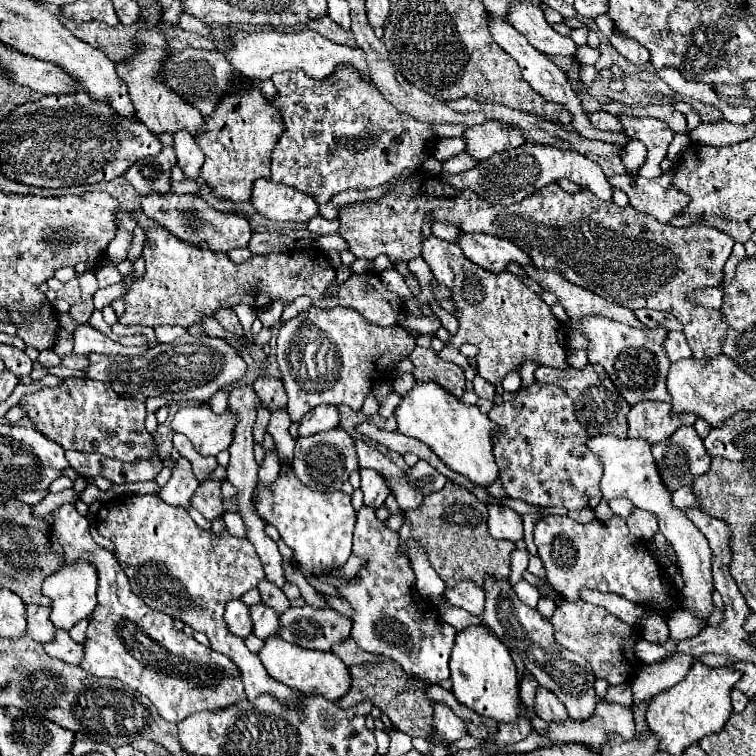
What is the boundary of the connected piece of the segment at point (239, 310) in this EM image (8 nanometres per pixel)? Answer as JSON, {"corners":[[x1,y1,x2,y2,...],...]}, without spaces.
{"corners":[[239,304,234,308,234,311,236,312,240,323,242,324,245,332,245,334,242,336,242,339,244,339,244,342,246,342,246,332,250,331,254,320,257,318,257,309,254,309,249,305]]}

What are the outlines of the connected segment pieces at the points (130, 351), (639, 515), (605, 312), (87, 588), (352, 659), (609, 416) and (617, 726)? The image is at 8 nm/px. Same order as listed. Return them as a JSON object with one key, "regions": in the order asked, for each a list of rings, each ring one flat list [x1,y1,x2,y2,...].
{"regions":[[[80,325,74,331,74,353,78,355,88,355,88,353,106,353,106,355,140,355,148,347,124,347,110,337,102,335,90,325]],[[634,509,630,513,630,517,626,519,626,523,628,523,628,529,632,531,632,535,646,539,646,541,650,541,658,531,656,517,644,509]],[[524,265,522,267,542,289,552,291,558,301,562,303,562,307,566,309,570,319,580,319,586,315,602,315,620,323,626,323,630,327,640,327,642,323,636,319,636,315,626,309,620,307,616,303,608,303,606,299,594,295,592,291,572,285,570,281,564,281,564,277,560,277,560,273,552,271,544,271,544,269,536,269,536,265]],[[88,561,64,563,60,571,46,577,42,583,42,593,52,599,52,617,50,617,52,623,58,629,70,631,78,621,88,619,96,609,96,587,98,587,96,567,88,565]],[[350,637,348,641,344,641,342,645,336,645,332,651,334,651,336,655,340,655,340,659,342,659,348,667,350,667,350,665,356,665,356,663,370,663,370,661,378,661,376,655,362,651,362,649,354,643,352,637]],[[588,363,584,369,552,369,552,367,538,367,534,377,540,383,554,383,560,385,572,399,576,407,578,421,586,427,588,435,616,435,616,437,628,437,628,409,630,405,620,397,618,389,612,385,604,369,600,365]],[[598,703,596,713,588,717,588,721,550,721,546,731,542,733,550,741,556,743,566,743,566,741,576,741,576,743,588,743,592,747,600,747,606,743,608,733,620,733,624,739,634,737,634,717,632,709,622,707,622,705,608,705,608,703]]]}

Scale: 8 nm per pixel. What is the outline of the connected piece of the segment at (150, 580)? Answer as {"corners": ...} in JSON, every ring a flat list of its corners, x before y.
{"corners":[[120,495,102,503,96,515,96,529,114,543,118,563,130,579,136,597,148,607,184,621,194,631,202,631,214,651,228,655,240,667,250,701,260,693,272,693,288,703,294,701,296,691,272,679,258,655,246,649,244,639,228,633,224,625,224,605,240,599,264,579,264,569,248,539,234,537,228,531,226,537,210,529,204,531,182,507,166,505,158,495]]}

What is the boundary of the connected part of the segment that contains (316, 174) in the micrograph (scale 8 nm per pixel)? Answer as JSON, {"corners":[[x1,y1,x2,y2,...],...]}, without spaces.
{"corners":[[344,65,344,69,336,69,336,73,324,81,316,81,300,71,276,73,272,75,272,81,280,93,272,99,272,105,280,109,286,125,272,151,272,181,314,195,318,205,330,203,334,195,348,189,366,191,384,185,404,169,420,169,424,159,434,153,434,125,400,113,368,77,360,77,360,73,356,73,356,69,348,69,348,65]]}

